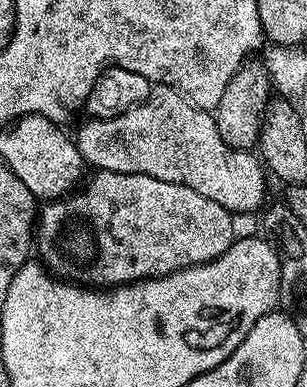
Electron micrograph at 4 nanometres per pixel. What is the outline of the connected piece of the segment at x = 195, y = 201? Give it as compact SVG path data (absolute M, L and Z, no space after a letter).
M97 171L92 175L94 177L89 182L87 182L88 180L84 182L85 189L83 185L66 196L42 204L39 209L39 220L35 225L35 253L40 264L58 278L70 283L80 283L86 287L118 287L132 281L144 281L146 277L162 277L180 269L190 269L193 265L203 265L208 261L214 261L217 257L225 257L232 250L235 238L233 236L233 218L229 210L219 207L219 203L199 195L199 191L191 191L191 187L186 185L167 183L155 179L151 175L139 175L138 173L102 173Z

